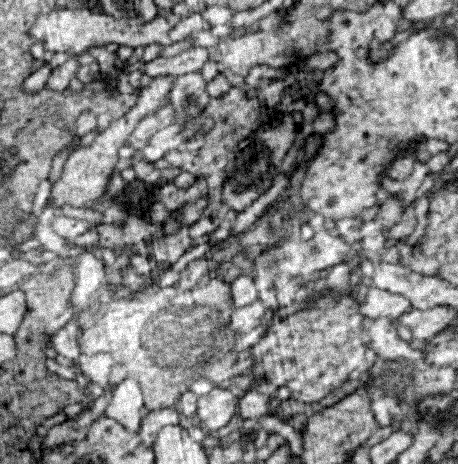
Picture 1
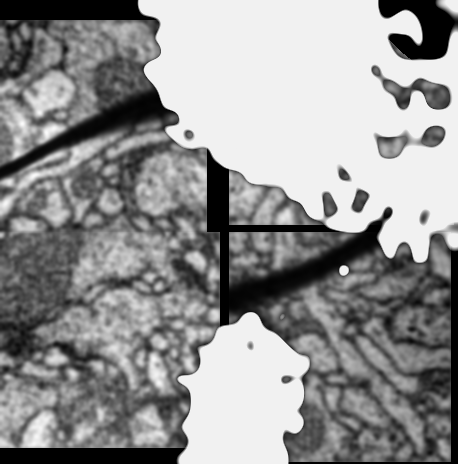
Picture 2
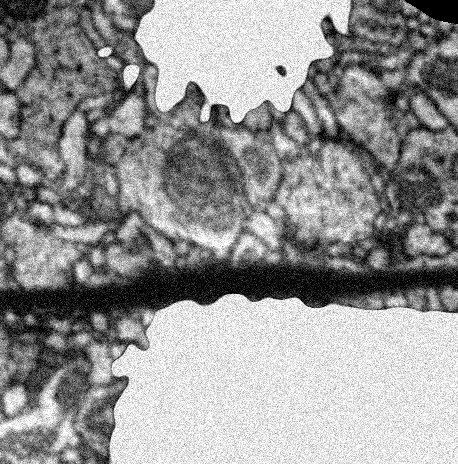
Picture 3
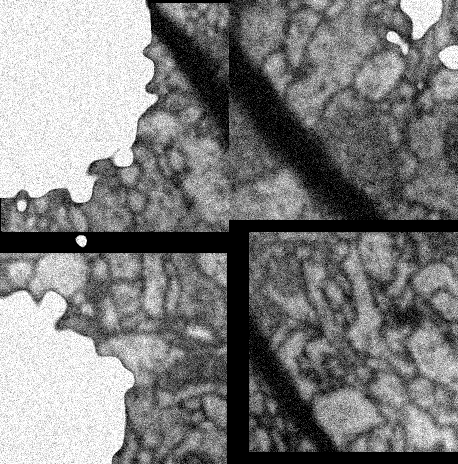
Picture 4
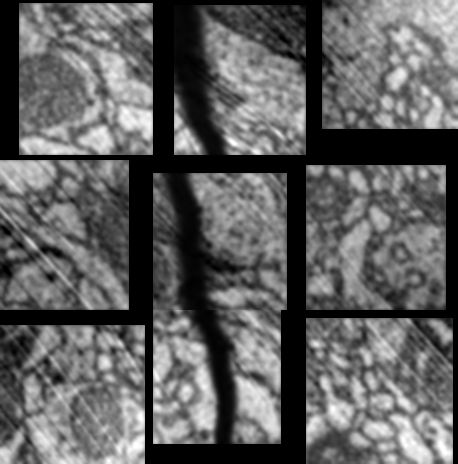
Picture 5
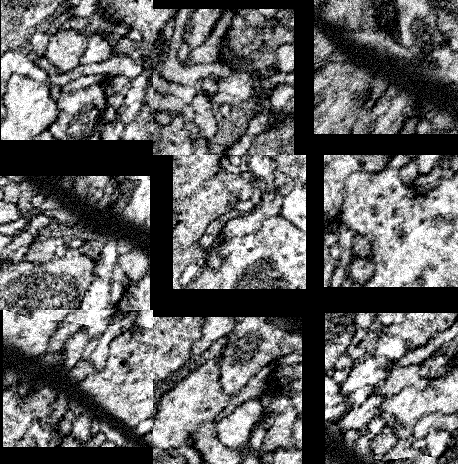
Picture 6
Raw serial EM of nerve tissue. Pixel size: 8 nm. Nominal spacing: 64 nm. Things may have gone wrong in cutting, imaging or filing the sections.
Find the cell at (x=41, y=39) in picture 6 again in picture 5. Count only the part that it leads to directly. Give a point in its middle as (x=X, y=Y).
(x=68, y=187)

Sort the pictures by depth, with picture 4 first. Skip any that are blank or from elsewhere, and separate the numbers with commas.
4, 5, 2, 3, 1, 6

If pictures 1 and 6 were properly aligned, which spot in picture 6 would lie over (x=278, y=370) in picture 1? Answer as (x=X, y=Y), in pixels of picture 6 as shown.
(x=130, y=8)

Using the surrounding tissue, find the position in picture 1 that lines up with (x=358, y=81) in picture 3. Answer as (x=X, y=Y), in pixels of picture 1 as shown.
(x=312, y=455)

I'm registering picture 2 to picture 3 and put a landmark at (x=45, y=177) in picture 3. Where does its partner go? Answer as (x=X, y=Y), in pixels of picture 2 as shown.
(x=49, y=383)

